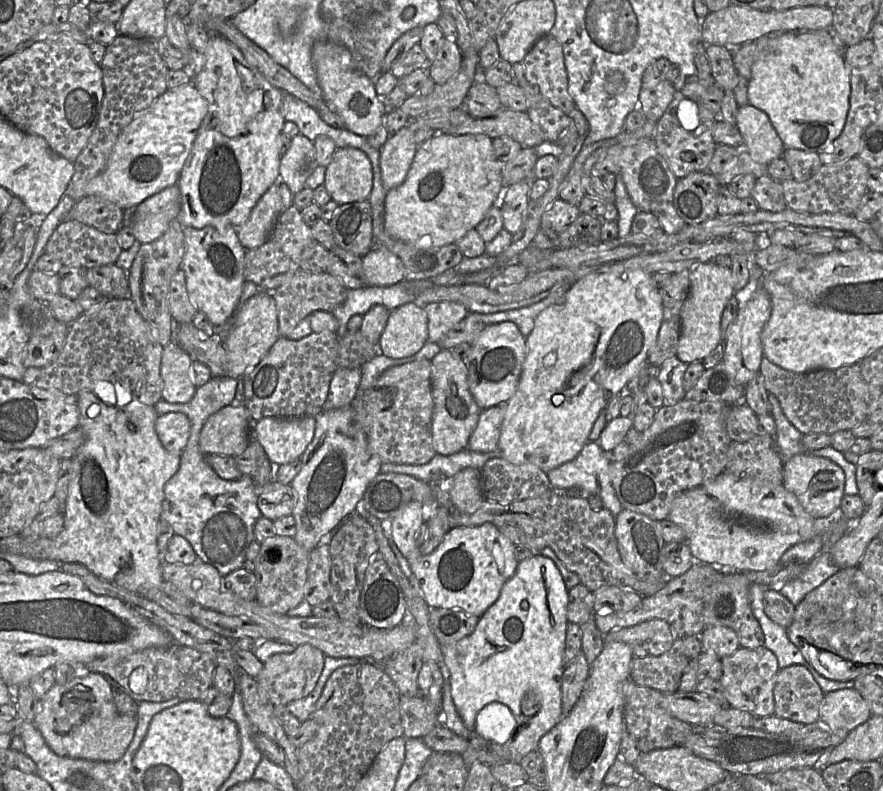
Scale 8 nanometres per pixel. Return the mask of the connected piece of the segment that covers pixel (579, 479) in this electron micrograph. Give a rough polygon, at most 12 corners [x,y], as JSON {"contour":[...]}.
{"contour":[[597,417],[589,441],[571,461],[547,472],[552,490],[599,495],[615,517],[623,509],[610,477],[611,454],[598,440]]}

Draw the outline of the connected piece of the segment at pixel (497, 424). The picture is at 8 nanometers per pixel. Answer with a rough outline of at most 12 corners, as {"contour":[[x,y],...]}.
{"contour":[[507,403],[481,410],[467,448],[498,452]]}

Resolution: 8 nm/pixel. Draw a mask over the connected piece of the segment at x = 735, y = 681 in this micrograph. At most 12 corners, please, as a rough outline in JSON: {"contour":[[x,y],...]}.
{"contour":[[766,647],[721,659],[728,706],[775,713],[780,668]]}

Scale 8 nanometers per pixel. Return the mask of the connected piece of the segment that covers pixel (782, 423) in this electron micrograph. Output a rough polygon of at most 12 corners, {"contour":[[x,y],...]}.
{"contour":[[768,393],[775,445],[783,462],[805,452],[804,436]]}

